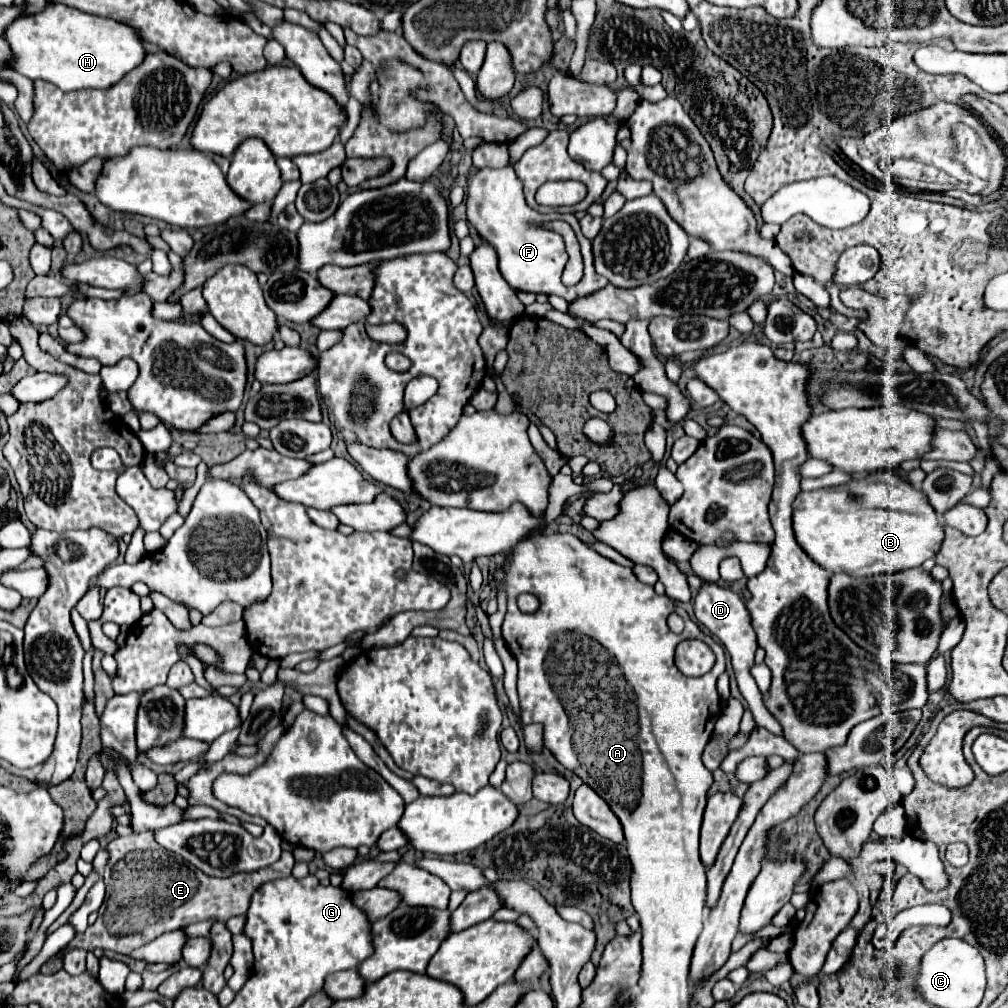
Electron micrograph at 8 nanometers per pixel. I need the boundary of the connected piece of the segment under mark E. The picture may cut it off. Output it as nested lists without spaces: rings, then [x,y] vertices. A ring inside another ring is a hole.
[[[148,832],[118,836],[108,844],[108,848],[110,860],[102,870],[106,898],[98,910],[98,920],[84,932],[76,934],[68,948],[102,948],[114,950],[118,954],[130,954],[132,950],[148,944],[164,932],[210,918],[226,922],[232,916],[246,914],[250,896],[260,884],[266,880],[290,876],[294,866],[292,852],[282,852],[282,860],[270,868],[260,868],[256,872],[238,872],[228,878],[214,878],[184,860],[178,862],[174,858],[166,858],[166,850],[154,844],[154,838]]]

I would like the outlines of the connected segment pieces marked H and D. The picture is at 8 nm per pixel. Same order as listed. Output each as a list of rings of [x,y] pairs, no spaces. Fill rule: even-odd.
[[[48,4],[42,12],[16,18],[6,28],[4,38],[12,54],[6,62],[10,70],[30,80],[52,82],[62,92],[110,88],[146,56],[142,40],[132,28],[64,4]]]
[[[702,584],[698,596],[694,598],[694,616],[698,618],[698,622],[702,622],[714,636],[720,638],[722,646],[726,648],[726,652],[732,658],[732,668],[734,668],[734,676],[738,682],[738,688],[744,696],[744,700],[748,702],[750,710],[753,714],[757,727],[763,727],[771,733],[783,736],[782,727],[779,722],[768,712],[764,704],[762,704],[762,694],[754,682],[754,678],[750,676],[750,666],[754,664],[754,652],[756,652],[756,634],[754,628],[750,624],[750,616],[746,612],[746,604],[744,600],[734,594],[728,588],[722,588],[718,584]]]

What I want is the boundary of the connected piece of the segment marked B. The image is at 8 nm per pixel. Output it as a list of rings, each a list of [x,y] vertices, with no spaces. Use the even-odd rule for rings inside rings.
[[[886,470],[870,474],[870,484],[866,484],[866,476],[860,476],[856,480],[850,480],[844,486],[838,488],[822,488],[828,492],[800,492],[794,500],[794,532],[798,544],[804,548],[804,552],[818,562],[828,572],[846,572],[850,576],[872,576],[872,574],[894,574],[900,570],[916,568],[924,560],[934,558],[940,550],[940,544],[944,540],[942,526],[938,522],[938,516],[934,508],[930,506],[926,494],[922,490],[916,490],[900,476],[894,476]],[[906,496],[918,496],[918,504],[908,510],[894,510],[894,508],[906,508],[902,500]]]

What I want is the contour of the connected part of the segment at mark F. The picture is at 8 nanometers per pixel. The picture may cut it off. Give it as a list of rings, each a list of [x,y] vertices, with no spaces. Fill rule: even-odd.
[[[472,168],[470,176],[468,176],[468,194],[466,194],[466,210],[468,210],[468,222],[476,228],[476,232],[496,250],[498,254],[498,266],[500,266],[500,272],[502,276],[506,278],[506,282],[518,292],[518,290],[524,290],[524,292],[534,292],[534,294],[556,294],[556,296],[562,296],[564,300],[574,300],[574,298],[580,298],[580,296],[586,296],[586,294],[592,294],[600,288],[604,288],[608,284],[606,278],[598,276],[596,270],[594,270],[594,264],[592,264],[592,242],[588,238],[584,238],[584,234],[580,232],[580,228],[576,230],[576,226],[572,224],[572,220],[566,220],[566,218],[560,218],[560,216],[544,216],[536,210],[532,210],[526,200],[524,200],[524,194],[522,194],[522,184],[520,180],[516,178],[514,174],[514,168]],[[546,220],[566,220],[572,230],[576,232],[576,238],[580,242],[580,252],[582,252],[582,258],[584,258],[584,276],[582,280],[576,284],[576,286],[562,286],[560,282],[560,274],[564,270],[564,264],[568,260],[568,254],[566,254],[566,246],[564,246],[564,240],[558,232],[548,232],[548,230],[540,230],[540,228],[534,228],[532,224],[536,222],[546,222]]]

